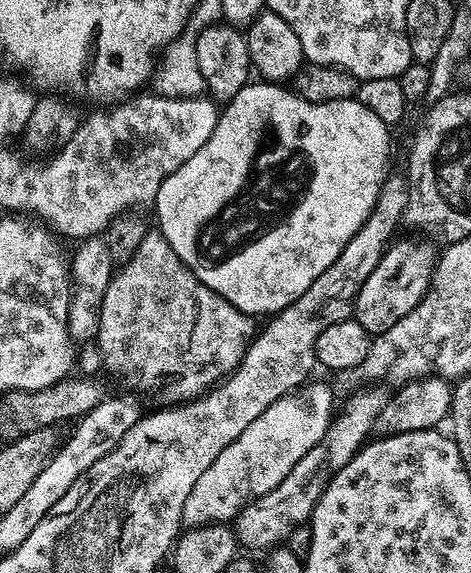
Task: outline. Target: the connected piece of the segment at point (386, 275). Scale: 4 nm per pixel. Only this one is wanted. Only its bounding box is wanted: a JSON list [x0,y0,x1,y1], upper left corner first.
[353,240,435,335]

